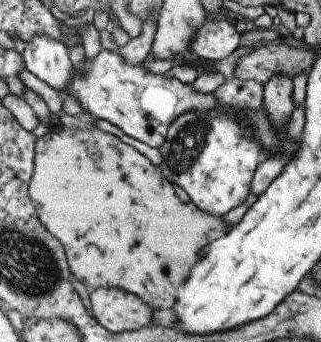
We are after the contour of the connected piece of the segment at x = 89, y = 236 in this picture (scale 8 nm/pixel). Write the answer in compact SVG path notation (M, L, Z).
M61 126L50 127L47 135L38 137L36 141L36 153L34 156L34 171L29 183L28 193L32 203L35 205L38 217L42 225L64 246L67 262L72 272L72 277L76 277L90 291L100 288L118 288L125 292L132 293L140 297L144 303L150 305L152 309L170 309L176 303L176 295L180 285L188 281L188 275L192 267L198 263L200 251L210 245L213 241L226 237L232 226L228 226L222 216L210 215L198 209L192 202L182 203L176 193L173 184L162 176L162 171L152 164L139 150L122 142L118 137L96 129L68 129Z

